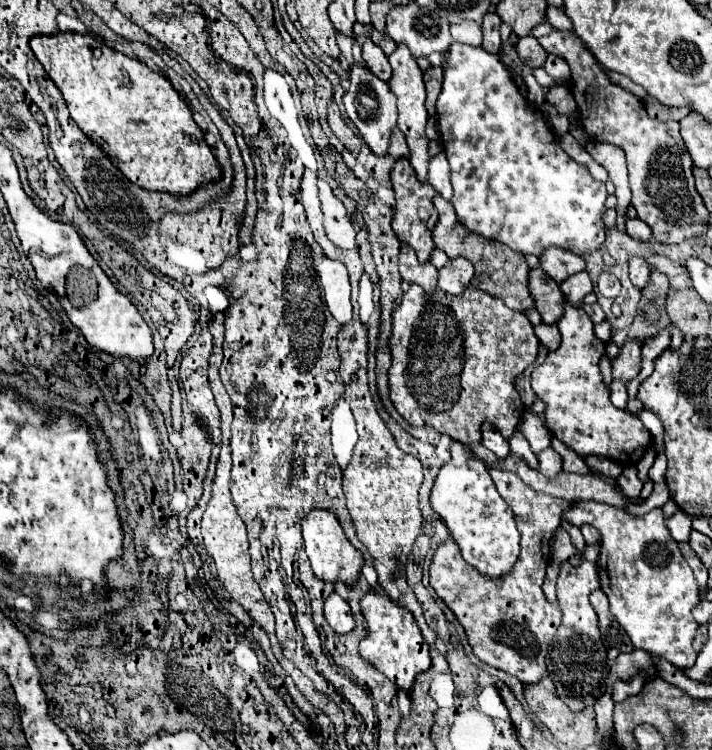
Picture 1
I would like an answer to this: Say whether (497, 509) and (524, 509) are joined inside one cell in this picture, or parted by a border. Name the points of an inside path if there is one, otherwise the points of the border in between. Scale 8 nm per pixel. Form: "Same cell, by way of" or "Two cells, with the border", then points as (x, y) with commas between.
Two cells, with the border (520, 537), (520, 532), (515, 522), (515, 513), (507, 502), (503, 500), (493, 482)

